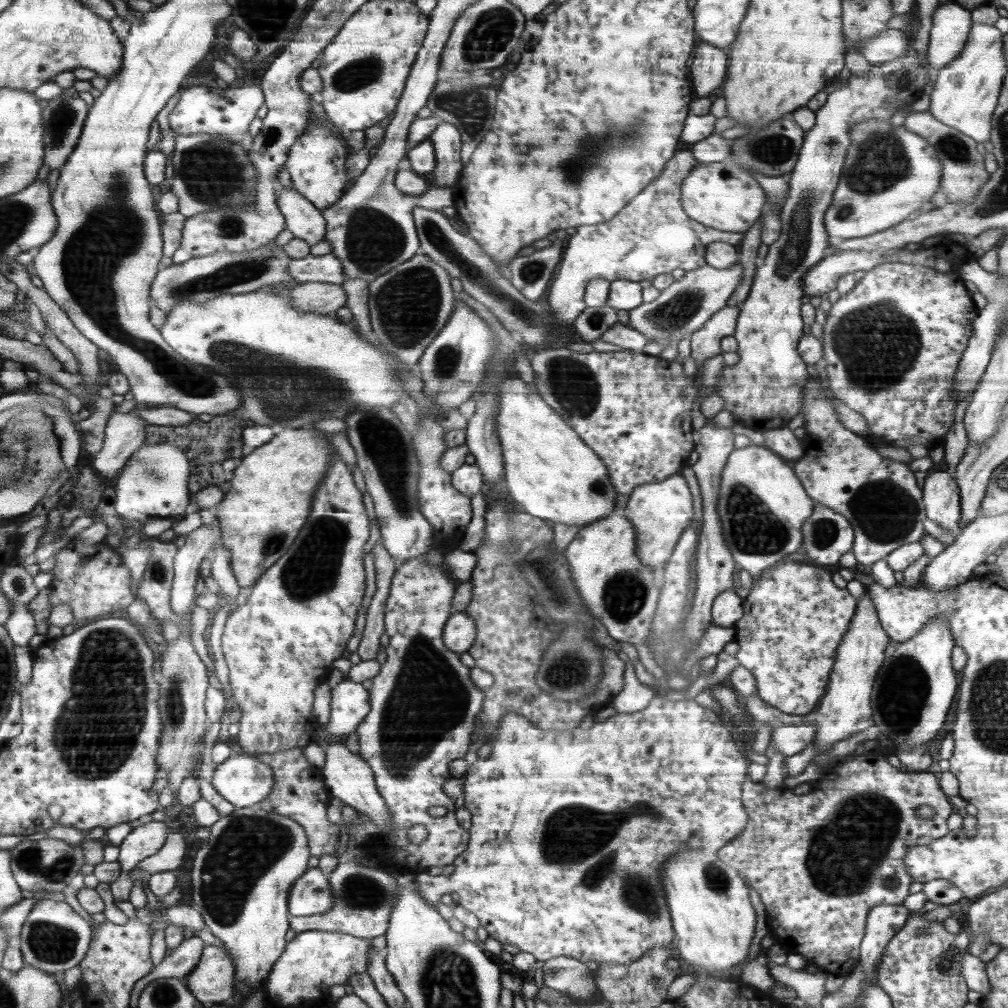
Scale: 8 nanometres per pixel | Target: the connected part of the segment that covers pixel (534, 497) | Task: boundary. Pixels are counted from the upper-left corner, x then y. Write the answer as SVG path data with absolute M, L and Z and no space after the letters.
M506 378L506 381L502 381L502 384L498 387L497 400L498 412L496 426L498 437L501 440L502 452L505 453L506 486L508 487L512 499L518 503L518 505L521 505L526 513L541 518L543 521L552 520L553 522L561 522L568 526L575 524L580 528L587 524L592 524L595 520L600 520L614 511L618 493L617 489L614 488L613 481L609 477L608 468L604 461L597 455L597 452L594 452L593 448L590 448L584 441L581 441L581 437L578 436L576 430L574 430L559 413L546 404L544 398L537 393L537 390L534 390L532 386L530 387L529 384L520 380L520 378Z

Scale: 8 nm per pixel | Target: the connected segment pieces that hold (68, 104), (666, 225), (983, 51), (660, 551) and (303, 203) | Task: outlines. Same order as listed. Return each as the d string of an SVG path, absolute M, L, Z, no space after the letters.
M61 93L42 108L44 166L50 171L62 167L80 138L88 106L81 98Z
M683 148L669 160L662 176L658 175L658 180L654 179L654 184L650 183L650 188L646 188L626 212L620 212L604 224L579 226L578 232L567 238L565 258L546 300L546 306L561 324L572 327L585 310L585 291L593 279L640 282L670 273L675 268L696 270L706 264L705 252L710 243L722 241L736 245L744 238L744 233L704 226L684 212L680 202L681 184L698 163L693 152Z
M972 23L968 33L967 43L963 46L960 56L934 73L933 90L930 94L929 111L942 124L971 136L976 142L988 141L991 135L992 115L997 107L998 97L1006 76L1006 61L1003 53L1002 32L990 24Z
M680 473L669 476L658 484L640 484L634 488L624 508L624 516L634 526L635 553L642 565L656 569L664 568L673 555L674 547L680 542L685 528L690 526L692 514L692 494Z
M293 186L278 190L277 196L280 211L285 215L288 228L295 237L305 240L310 246L324 240L327 224L319 208Z

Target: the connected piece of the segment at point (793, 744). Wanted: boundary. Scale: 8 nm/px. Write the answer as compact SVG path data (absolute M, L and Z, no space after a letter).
M814 723L784 725L772 730L770 747L777 748L785 757L797 755L812 744L816 736L817 728Z

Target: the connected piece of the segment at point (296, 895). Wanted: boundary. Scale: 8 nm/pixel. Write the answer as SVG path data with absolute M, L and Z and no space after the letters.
M311 868L298 879L289 896L289 915L304 917L322 914L334 904L328 876L318 868Z

